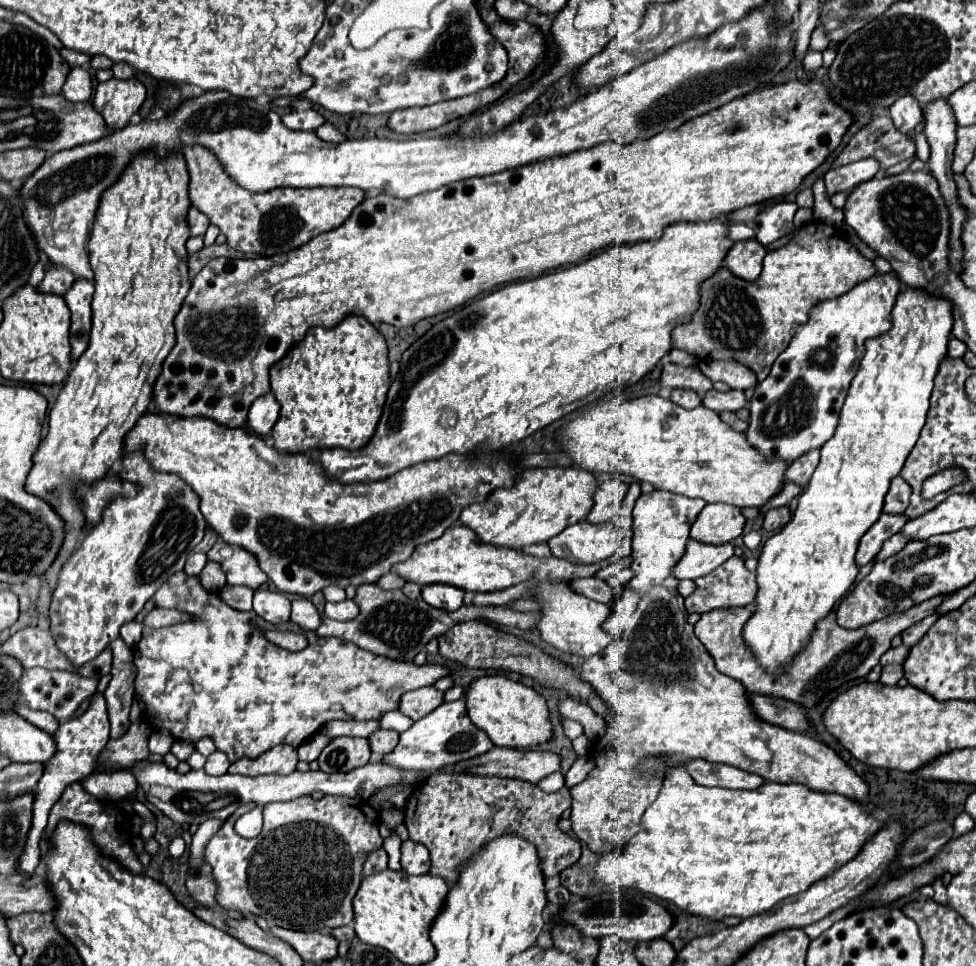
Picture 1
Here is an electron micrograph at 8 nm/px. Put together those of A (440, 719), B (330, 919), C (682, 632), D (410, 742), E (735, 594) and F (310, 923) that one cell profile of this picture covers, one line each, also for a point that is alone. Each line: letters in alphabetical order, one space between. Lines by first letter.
A D
B F
C
E

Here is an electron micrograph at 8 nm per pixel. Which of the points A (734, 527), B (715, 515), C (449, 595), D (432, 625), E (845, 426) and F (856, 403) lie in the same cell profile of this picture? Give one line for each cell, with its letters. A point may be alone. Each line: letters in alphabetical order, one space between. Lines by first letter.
A B
C
D
E F

